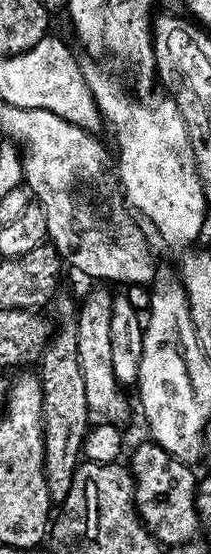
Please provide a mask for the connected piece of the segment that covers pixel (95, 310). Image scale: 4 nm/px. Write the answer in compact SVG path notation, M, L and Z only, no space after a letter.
M99 287L78 306L77 359L81 359L81 376L85 379L85 399L96 418L104 422L122 423L127 417L127 397L113 375L113 343L109 343L109 323L113 319L113 293L110 288Z

